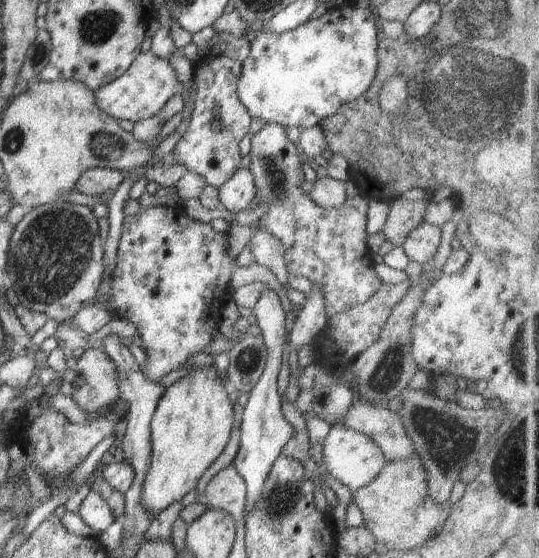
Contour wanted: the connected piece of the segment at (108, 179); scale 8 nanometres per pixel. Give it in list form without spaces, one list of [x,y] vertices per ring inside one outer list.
[[[93,168],[86,170],[77,182],[76,192],[84,195],[101,196],[117,188],[125,180],[126,173],[111,168]]]

